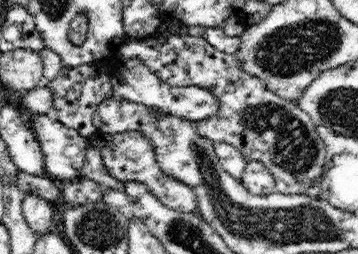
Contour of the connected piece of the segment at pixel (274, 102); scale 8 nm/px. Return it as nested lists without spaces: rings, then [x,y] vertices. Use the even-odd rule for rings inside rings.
[[[172,34],[134,40],[120,47],[119,60],[140,58],[164,82],[172,86],[200,86],[212,90],[217,111],[208,119],[185,119],[200,137],[236,147],[249,162],[262,162],[276,180],[277,192],[321,199],[320,182],[329,163],[318,127],[293,100],[272,93],[255,75],[242,70],[233,54],[218,51],[204,36]]]

